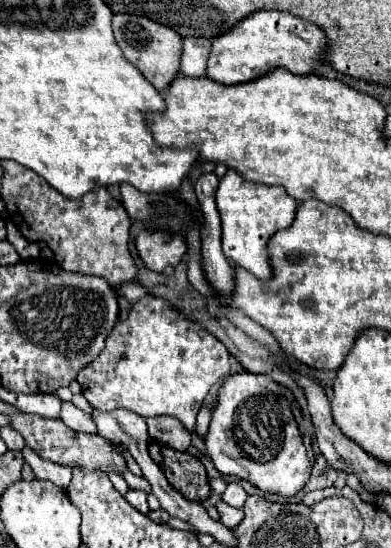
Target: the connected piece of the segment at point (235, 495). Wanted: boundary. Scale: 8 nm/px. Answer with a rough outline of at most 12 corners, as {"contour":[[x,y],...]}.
{"contour":[[229,484],[223,500],[233,508],[245,504],[247,492],[239,484]]}

